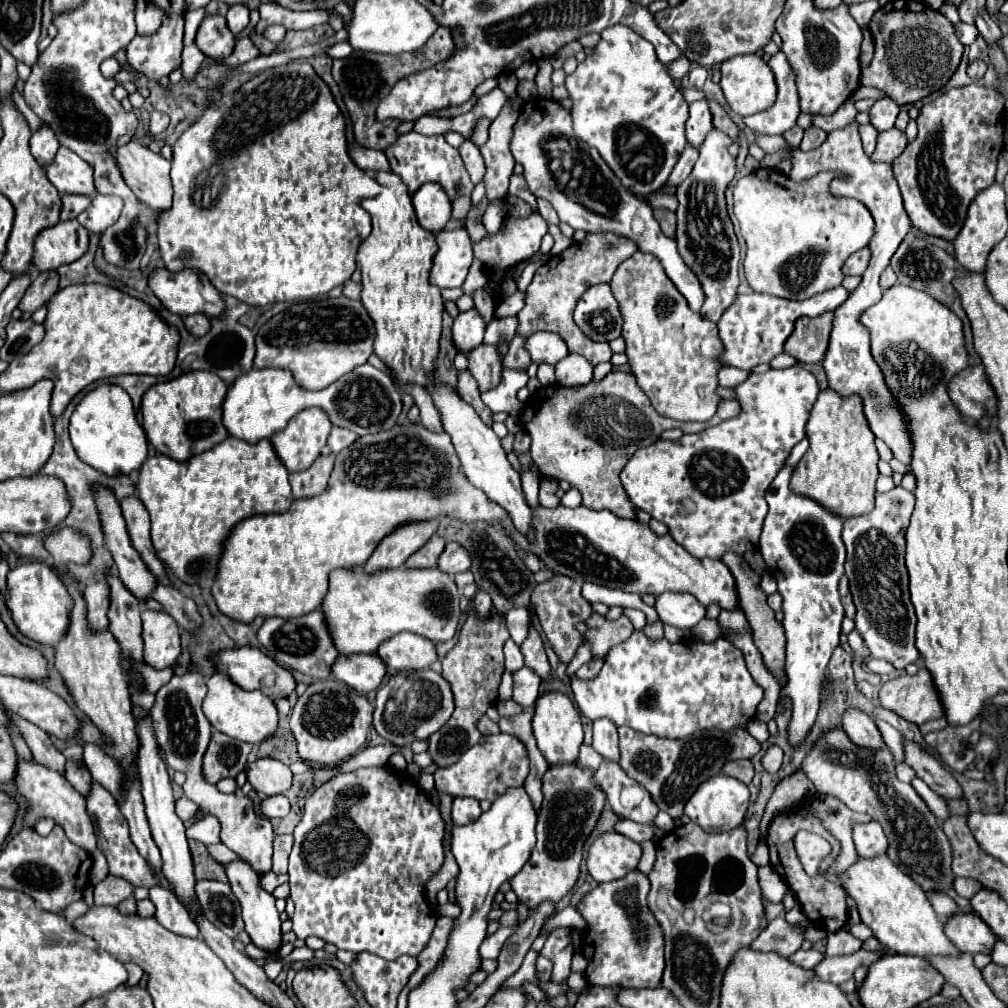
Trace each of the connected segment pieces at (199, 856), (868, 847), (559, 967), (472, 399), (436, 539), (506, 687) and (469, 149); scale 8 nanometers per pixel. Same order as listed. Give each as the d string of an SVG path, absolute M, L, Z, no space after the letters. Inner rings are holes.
M189 840L189 850L191 850L191 856L193 856L195 880L227 882L227 876L223 876L221 864L209 856L205 844L201 844L201 842L197 842L197 840Z
M873 820L867 824L853 826L853 842L855 842L857 854L861 856L877 856L887 852L887 838L883 834L883 828Z
M557 928L549 934L541 954L553 962L553 972L551 972L551 982L563 984L569 976L569 966L571 966L571 956L573 956L573 946L569 938L569 928Z
M459 370L457 376L459 376L457 390L459 390L461 398L475 408L475 412L483 418L485 424L491 426L491 424L493 424L493 422L491 422L491 414L493 414L493 412L481 402L481 398L479 398L479 388L477 388L477 382L475 382L475 378L471 376L471 372L469 372L469 370Z
M433 536L423 548L419 548L419 552L415 552L415 556L407 558L407 568L435 568L437 566L437 558L445 548L445 540L441 536Z
M507 670L504 671L501 682L498 688L497 700L506 700L512 697L513 691L513 678L512 674Z
M465 140L461 144L459 152L461 152L461 158L465 162L465 168L467 168L469 176L471 176L471 182L473 184L479 184L483 180L483 176L485 176L485 162L483 162L481 150L473 142L467 142Z

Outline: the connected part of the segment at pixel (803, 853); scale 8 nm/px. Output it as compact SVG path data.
M798 832L794 838L797 855L807 874L817 874L822 859L826 857L831 848L825 839L810 833Z

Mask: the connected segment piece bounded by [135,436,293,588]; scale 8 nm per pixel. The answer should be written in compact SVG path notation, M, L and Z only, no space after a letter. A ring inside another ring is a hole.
M229 436L223 444L217 444L215 448L211 448L211 450L199 454L199 456L193 456L193 458L187 460L187 462L175 462L175 460L171 460L169 456L163 456L163 454L157 454L157 456L147 458L145 464L143 464L143 468L139 470L139 478L137 478L137 482L135 482L135 490L137 490L139 500L143 500L147 512L149 512L149 516L151 516L151 542L153 542L153 548L155 548L155 552L157 552L157 558L159 558L181 582L185 582L185 584L189 584L189 586L197 584L197 586L201 586L201 588L213 584L213 580L215 580L215 576L217 576L217 566L219 566L219 560L221 560L221 554L223 554L223 544L225 544L225 540L229 538L231 530L233 530L241 520L245 520L245 518L249 518L249 516L255 516L255 514L273 514L273 512L275 512L275 514L281 514L281 512L287 512L287 510L289 510L289 502L293 500L293 498L291 498L291 490L289 490L289 482L287 482L287 468L279 462L279 458L277 458L277 454L275 454L271 442L269 442L269 440L259 440L257 444L251 446L249 442L237 440L237 438L233 438L233 436Z

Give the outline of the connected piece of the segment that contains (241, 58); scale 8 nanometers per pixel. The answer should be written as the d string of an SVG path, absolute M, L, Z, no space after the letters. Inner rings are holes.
M243 37L236 41L231 58L227 58L225 64L233 64L233 66L241 65L255 59L258 54L258 49L253 42L251 42L250 38Z

